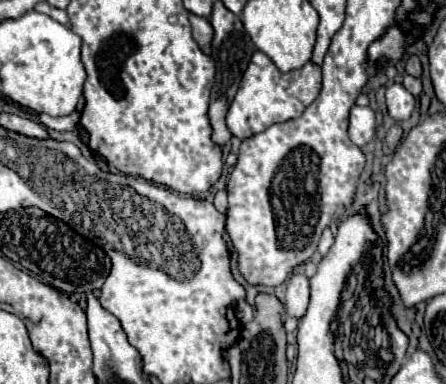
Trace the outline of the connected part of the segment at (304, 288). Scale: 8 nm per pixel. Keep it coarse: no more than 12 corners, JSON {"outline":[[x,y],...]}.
{"outline":[[295,272],[287,282],[285,310],[301,318],[309,304],[309,278]]}

